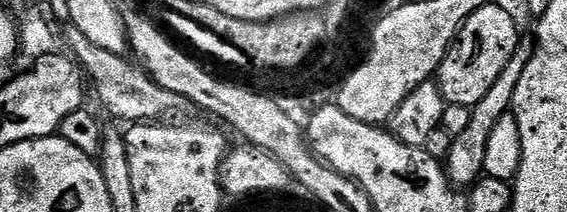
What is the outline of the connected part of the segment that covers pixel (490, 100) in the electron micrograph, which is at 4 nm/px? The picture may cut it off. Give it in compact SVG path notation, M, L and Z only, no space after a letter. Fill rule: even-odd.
M522 35L518 39L515 54L511 62L503 66L503 74L495 78L495 86L491 86L491 90L483 94L481 101L473 105L471 123L463 130L463 134L453 138L451 154L447 154L443 163L450 182L455 186L471 186L476 180L481 179L487 162L487 141L491 139L491 129L495 126L495 122L499 122L499 118L510 115L515 98L515 86L519 86L519 78L523 78L523 70L527 70L527 62L531 62L534 47L535 40L532 35Z

